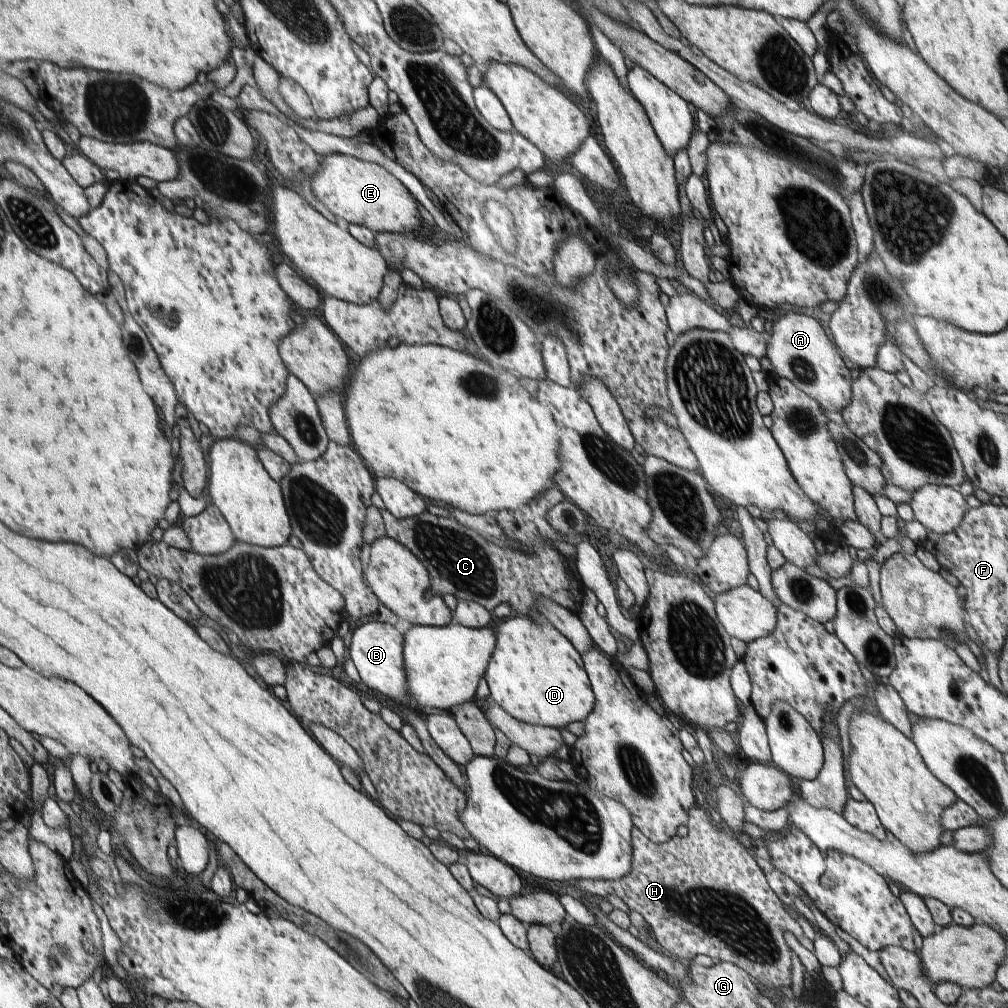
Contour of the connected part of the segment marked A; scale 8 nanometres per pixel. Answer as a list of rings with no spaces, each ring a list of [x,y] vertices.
[[[802,311],[778,313],[778,320],[773,324],[769,334],[766,357],[773,364],[775,374],[791,380],[792,384],[795,384],[802,392],[816,400],[824,410],[842,412],[850,404],[853,397],[853,379],[850,375],[851,364],[846,361],[841,351],[830,341],[824,327],[814,317],[804,315]]]

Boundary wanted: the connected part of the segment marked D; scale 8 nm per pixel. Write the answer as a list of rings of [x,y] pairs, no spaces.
[[[518,616],[517,618],[504,618],[501,620],[502,623],[497,626],[493,625],[498,632],[498,639],[496,639],[496,648],[494,655],[492,655],[491,662],[488,665],[487,671],[485,672],[484,678],[490,689],[490,701],[498,706],[501,706],[507,713],[510,713],[516,720],[523,723],[528,723],[529,725],[536,725],[539,727],[548,728],[565,728],[570,722],[583,721],[588,715],[594,711],[596,697],[594,693],[594,688],[591,686],[590,677],[587,675],[586,665],[584,664],[582,654],[578,649],[559,631],[559,629],[554,628],[551,623],[534,621],[530,617]]]

